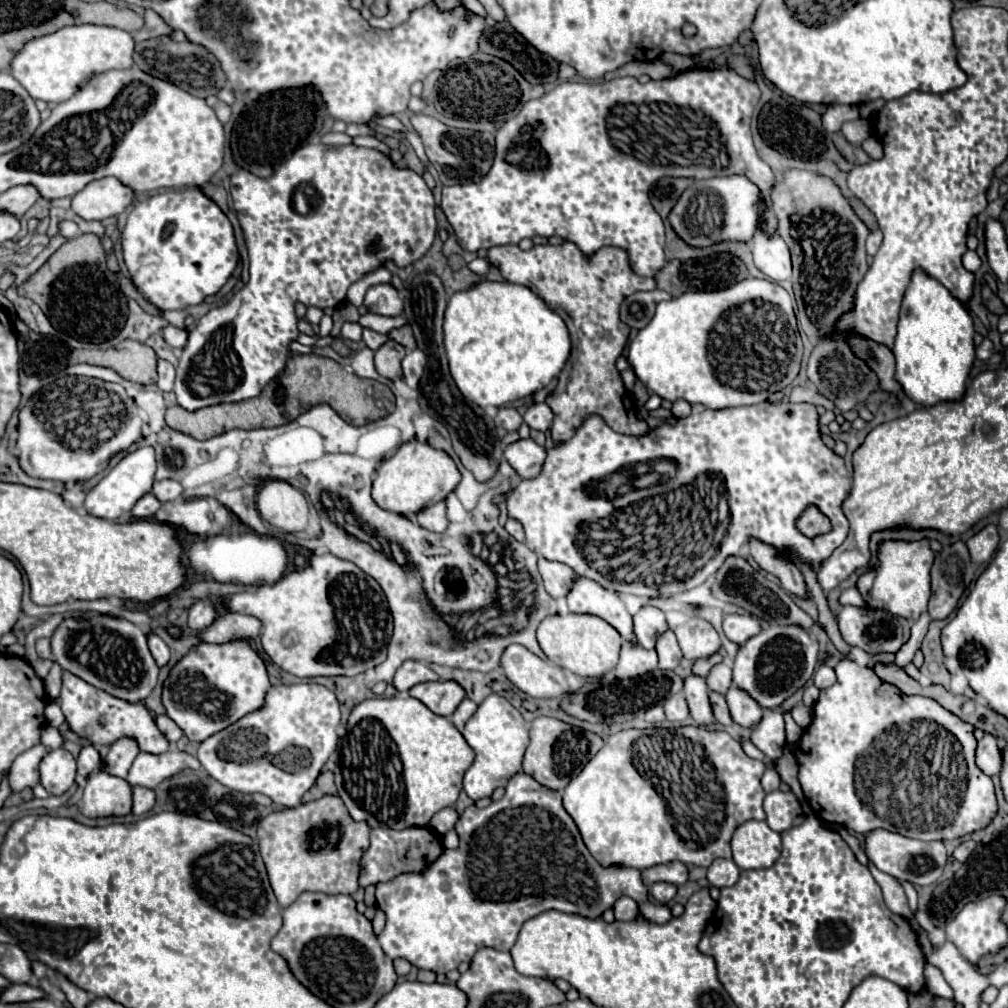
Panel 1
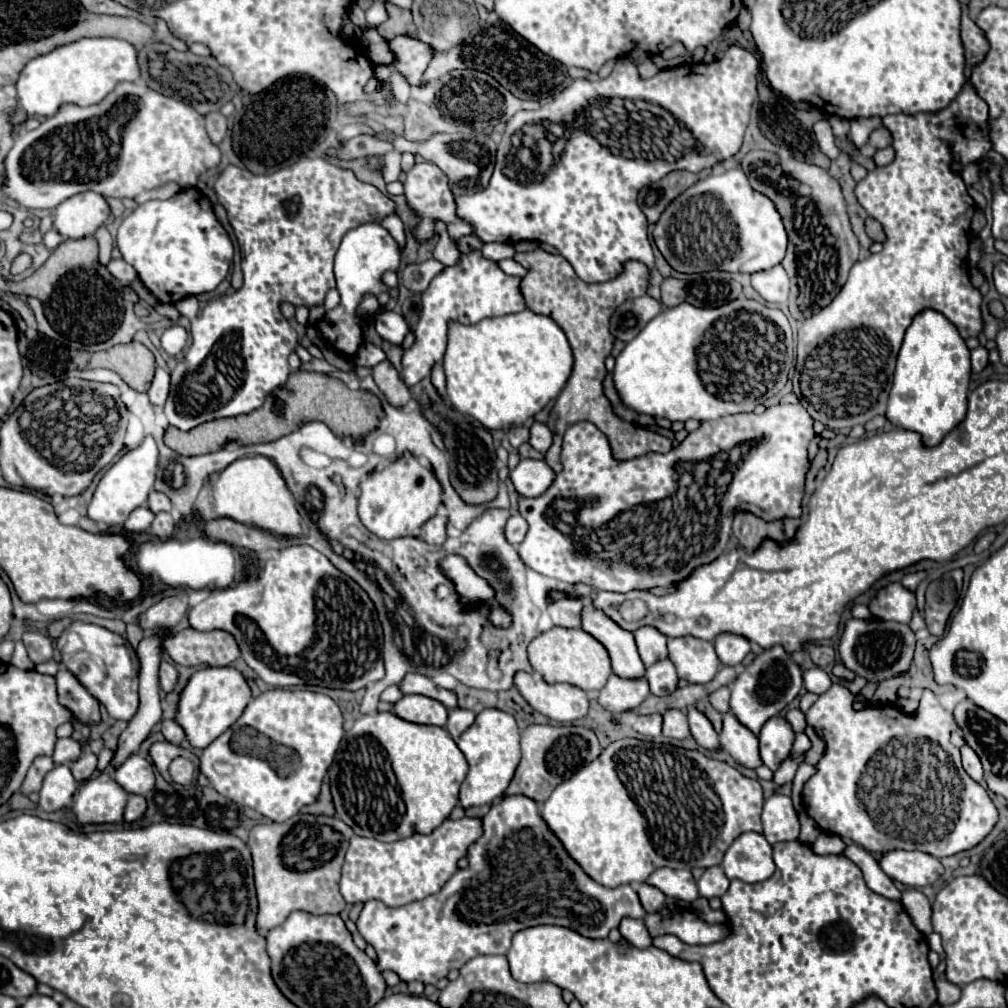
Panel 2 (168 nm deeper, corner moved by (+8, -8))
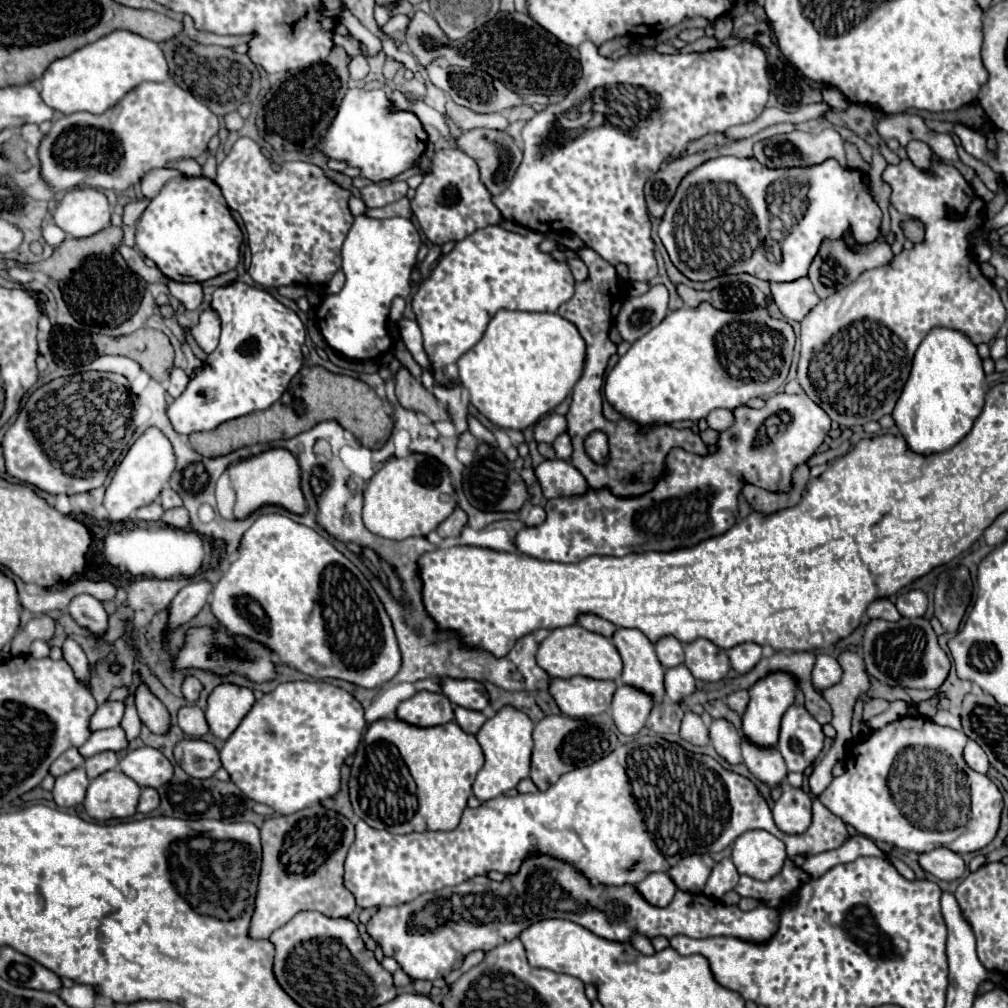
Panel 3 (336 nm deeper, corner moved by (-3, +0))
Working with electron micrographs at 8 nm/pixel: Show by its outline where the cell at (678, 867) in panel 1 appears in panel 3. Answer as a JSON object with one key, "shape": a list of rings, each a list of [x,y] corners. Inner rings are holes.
{"shape":[[[708,853],[692,855],[692,857],[680,859],[668,871],[668,875],[672,877],[678,889],[688,891],[688,893],[702,893],[712,867],[714,867],[714,859]]]}

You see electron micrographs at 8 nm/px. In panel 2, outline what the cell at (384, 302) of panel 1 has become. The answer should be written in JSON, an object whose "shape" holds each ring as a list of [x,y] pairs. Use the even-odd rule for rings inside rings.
{"shape":[[[383,309],[375,315],[375,329],[385,341],[389,341],[393,345],[401,345],[405,333],[409,331],[405,319],[399,313],[383,311]]]}

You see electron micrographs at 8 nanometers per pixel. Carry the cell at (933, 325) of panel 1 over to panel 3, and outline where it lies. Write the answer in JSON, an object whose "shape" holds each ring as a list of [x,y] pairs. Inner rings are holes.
{"shape":[[[934,327],[920,343],[910,377],[894,407],[894,421],[910,451],[932,455],[962,441],[984,407],[984,371],[976,345],[954,329]]]}

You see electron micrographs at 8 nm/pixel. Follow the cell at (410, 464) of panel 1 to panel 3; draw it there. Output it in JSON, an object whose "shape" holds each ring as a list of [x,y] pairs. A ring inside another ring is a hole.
{"shape":[[[410,453],[402,459],[388,459],[368,481],[364,489],[364,525],[380,537],[402,541],[414,535],[428,535],[434,531],[456,507],[454,487],[450,475],[440,469],[434,457],[422,453]]]}

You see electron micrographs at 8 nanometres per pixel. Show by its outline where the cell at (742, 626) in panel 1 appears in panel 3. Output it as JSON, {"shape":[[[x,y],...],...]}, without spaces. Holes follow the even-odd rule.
{"shape":[[[742,643],[728,651],[730,665],[738,675],[748,673],[748,669],[752,669],[760,661],[760,657],[762,657],[762,647],[756,643]]]}

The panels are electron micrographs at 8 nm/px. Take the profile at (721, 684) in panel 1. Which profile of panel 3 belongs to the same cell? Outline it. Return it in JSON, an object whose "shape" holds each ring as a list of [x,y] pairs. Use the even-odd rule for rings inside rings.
{"shape":[[[734,691],[734,693],[730,693],[724,701],[726,701],[726,705],[728,705],[732,711],[736,711],[738,715],[744,715],[744,709],[748,707],[750,697],[748,697],[746,691]]]}

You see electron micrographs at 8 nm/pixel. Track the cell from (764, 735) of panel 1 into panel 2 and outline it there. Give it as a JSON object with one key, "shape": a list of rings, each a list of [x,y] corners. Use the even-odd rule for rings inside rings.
{"shape":[[[771,717],[759,733],[759,753],[761,761],[775,771],[781,761],[789,757],[793,743],[793,729],[783,717]]]}

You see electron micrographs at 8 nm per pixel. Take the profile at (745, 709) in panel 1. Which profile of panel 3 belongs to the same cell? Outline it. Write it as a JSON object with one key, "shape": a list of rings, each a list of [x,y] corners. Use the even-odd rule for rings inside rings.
{"shape":[[[744,739],[742,757],[744,757],[744,765],[748,767],[748,771],[756,779],[766,783],[770,789],[784,783],[788,769],[784,765],[784,759],[780,757],[778,749],[758,749]]]}

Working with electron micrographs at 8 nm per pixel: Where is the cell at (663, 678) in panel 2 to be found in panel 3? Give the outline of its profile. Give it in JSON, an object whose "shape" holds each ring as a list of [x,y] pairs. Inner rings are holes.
{"shape":[[[684,665],[666,669],[666,695],[674,703],[682,703],[682,699],[692,695],[694,691],[696,691],[696,679],[692,677],[692,673],[688,673]]]}

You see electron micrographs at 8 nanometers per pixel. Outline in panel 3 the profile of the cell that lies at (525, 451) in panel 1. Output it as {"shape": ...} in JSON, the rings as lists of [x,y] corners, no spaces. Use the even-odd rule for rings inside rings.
{"shape":[[[562,459],[544,461],[542,465],[538,465],[536,477],[542,485],[546,499],[576,497],[588,491],[588,483],[584,481],[584,475],[572,463]]]}

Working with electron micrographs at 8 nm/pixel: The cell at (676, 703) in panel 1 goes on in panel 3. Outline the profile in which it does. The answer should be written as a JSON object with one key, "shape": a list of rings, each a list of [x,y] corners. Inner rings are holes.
{"shape":[[[688,711],[682,719],[682,729],[680,729],[680,737],[692,745],[704,747],[710,743],[708,737],[708,727],[702,723],[702,719],[698,715],[694,715],[692,711]]]}

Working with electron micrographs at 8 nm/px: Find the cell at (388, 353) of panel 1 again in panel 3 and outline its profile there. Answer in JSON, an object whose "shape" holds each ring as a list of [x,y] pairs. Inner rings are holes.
{"shape":[[[400,369],[396,375],[396,397],[404,409],[424,413],[432,423],[450,421],[446,407],[438,405],[436,397],[428,393],[418,379],[414,379],[408,369]]]}

